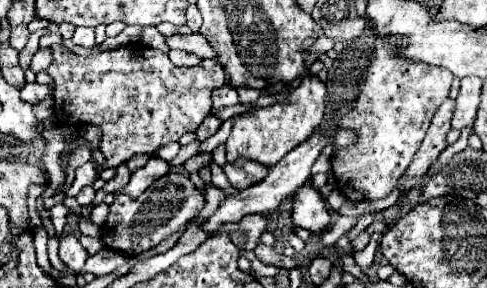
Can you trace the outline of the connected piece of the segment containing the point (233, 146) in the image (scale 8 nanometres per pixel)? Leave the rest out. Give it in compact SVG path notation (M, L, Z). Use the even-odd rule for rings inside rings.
M304 74L298 88L292 90L286 102L272 106L256 108L246 114L236 114L232 120L232 132L226 140L226 160L234 162L236 158L250 158L264 166L280 162L292 148L308 140L318 124L324 120L326 110L326 86L318 76Z

